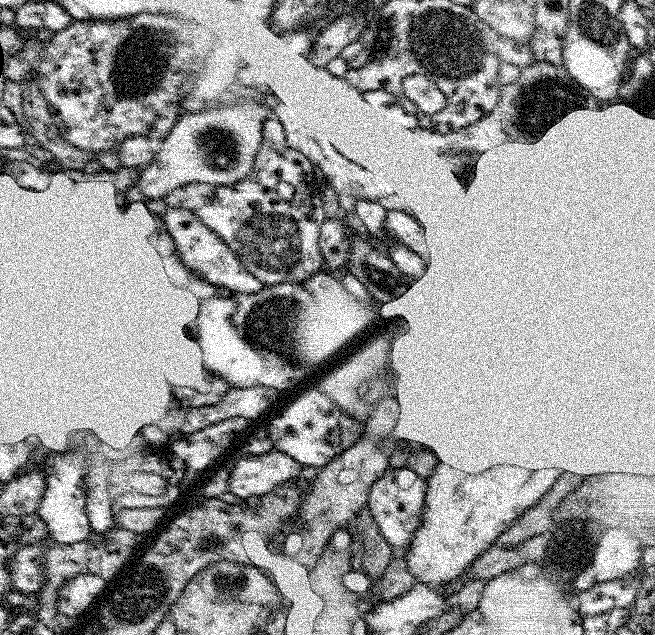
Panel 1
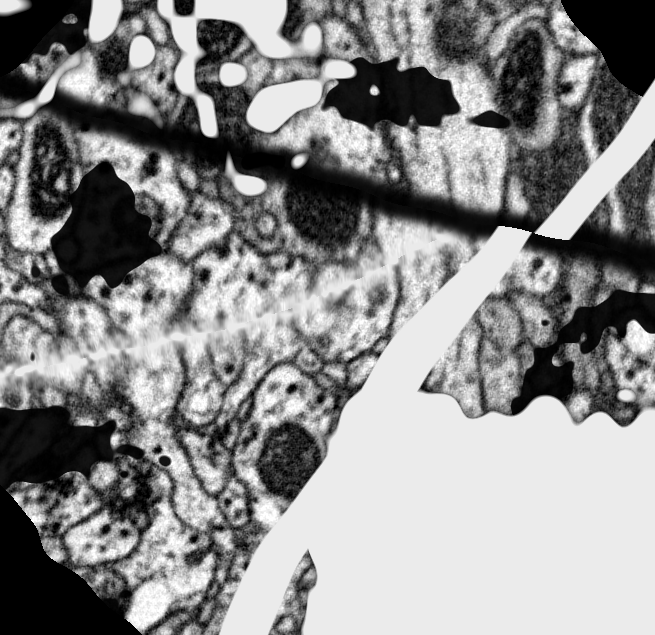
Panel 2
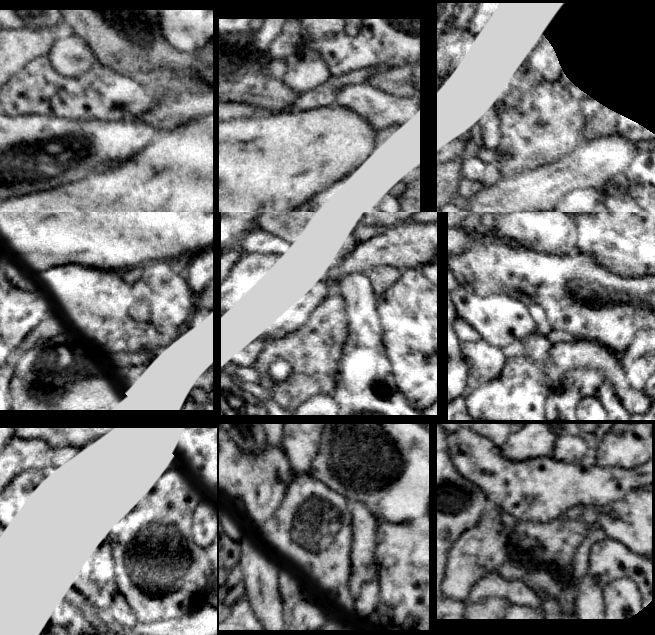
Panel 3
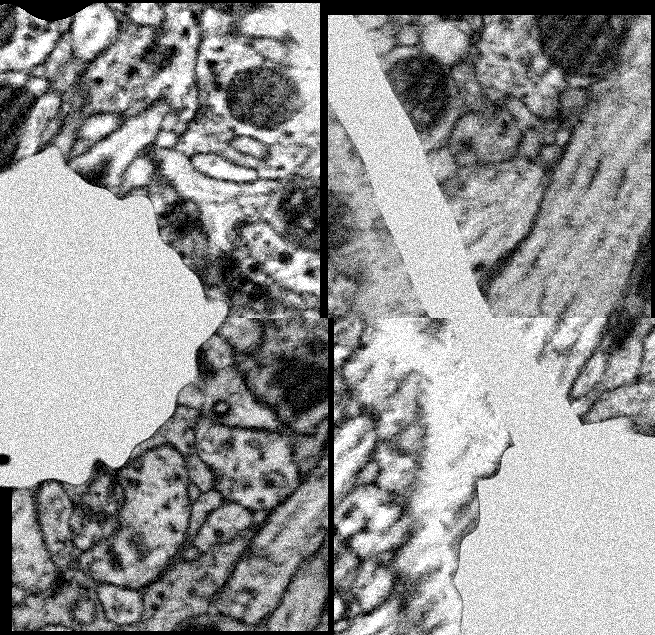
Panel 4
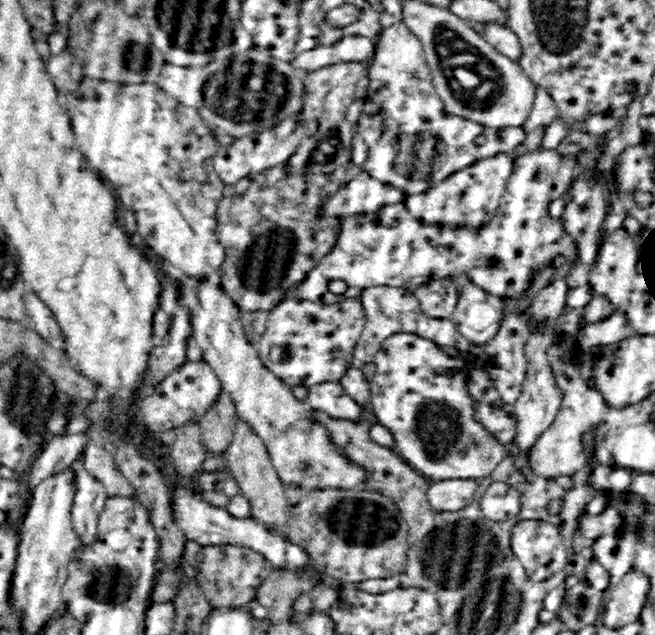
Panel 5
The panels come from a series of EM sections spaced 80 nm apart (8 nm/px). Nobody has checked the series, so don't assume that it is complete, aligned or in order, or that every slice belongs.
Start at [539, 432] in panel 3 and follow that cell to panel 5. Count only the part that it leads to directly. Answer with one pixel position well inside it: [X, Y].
[478, 314]

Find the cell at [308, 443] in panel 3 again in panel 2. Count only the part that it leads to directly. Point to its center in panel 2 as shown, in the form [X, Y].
[211, 222]

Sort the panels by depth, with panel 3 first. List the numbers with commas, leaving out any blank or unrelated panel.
3, 1, 4, 5, 2

